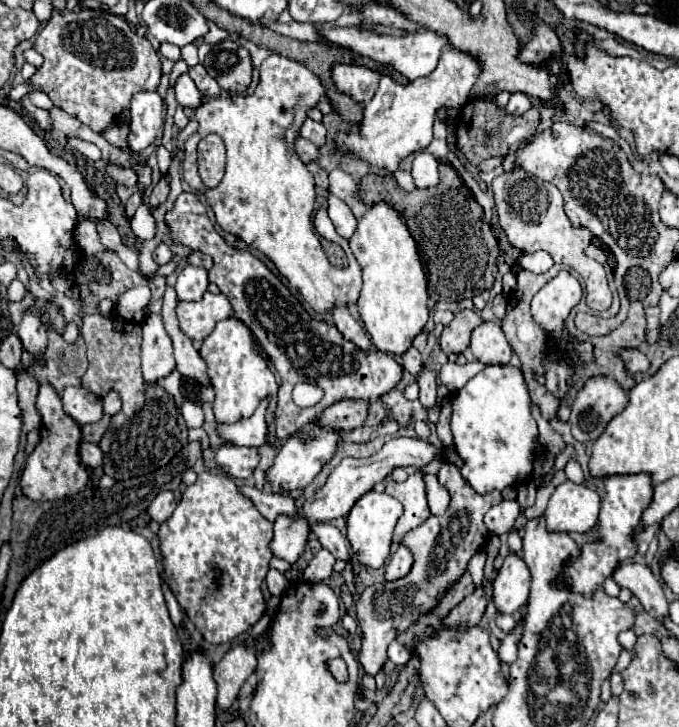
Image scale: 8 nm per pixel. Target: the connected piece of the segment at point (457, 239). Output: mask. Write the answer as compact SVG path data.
M441 163L439 173L439 185L415 189L413 193L405 193L391 175L367 175L361 181L359 197L369 207L379 201L387 201L403 213L407 227L419 245L419 253L427 269L429 297L433 301L471 299L475 295L475 283L480 292L493 286L497 272L496 258L501 253L501 247L491 229L485 229L483 233L483 209L473 199L457 171L449 163Z

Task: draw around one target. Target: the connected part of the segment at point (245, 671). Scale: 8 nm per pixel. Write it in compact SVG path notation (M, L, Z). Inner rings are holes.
M261 635L253 649L245 649L245 645L233 647L213 669L213 679L217 681L217 709L227 711L233 701L237 699L237 693L245 679L255 671L257 667L257 651L265 647L263 641L265 635Z

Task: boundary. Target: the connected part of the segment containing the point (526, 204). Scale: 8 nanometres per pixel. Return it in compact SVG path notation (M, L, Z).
M515 167L493 179L493 193L495 193L498 220L509 243L523 253L547 251L555 263L579 271L579 275L585 281L587 305L593 311L607 311L611 307L611 291L607 285L605 269L601 263L585 255L585 249L591 243L593 235L587 229L571 227L563 211L561 191L551 183L539 183L537 177L533 177L531 173L525 173L525 169Z

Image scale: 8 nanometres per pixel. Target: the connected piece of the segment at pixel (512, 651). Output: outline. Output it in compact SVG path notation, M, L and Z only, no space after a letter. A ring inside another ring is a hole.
M517 623L515 629L501 641L499 659L503 663L513 663L517 659L517 641L519 641L519 635L521 635L521 623Z

